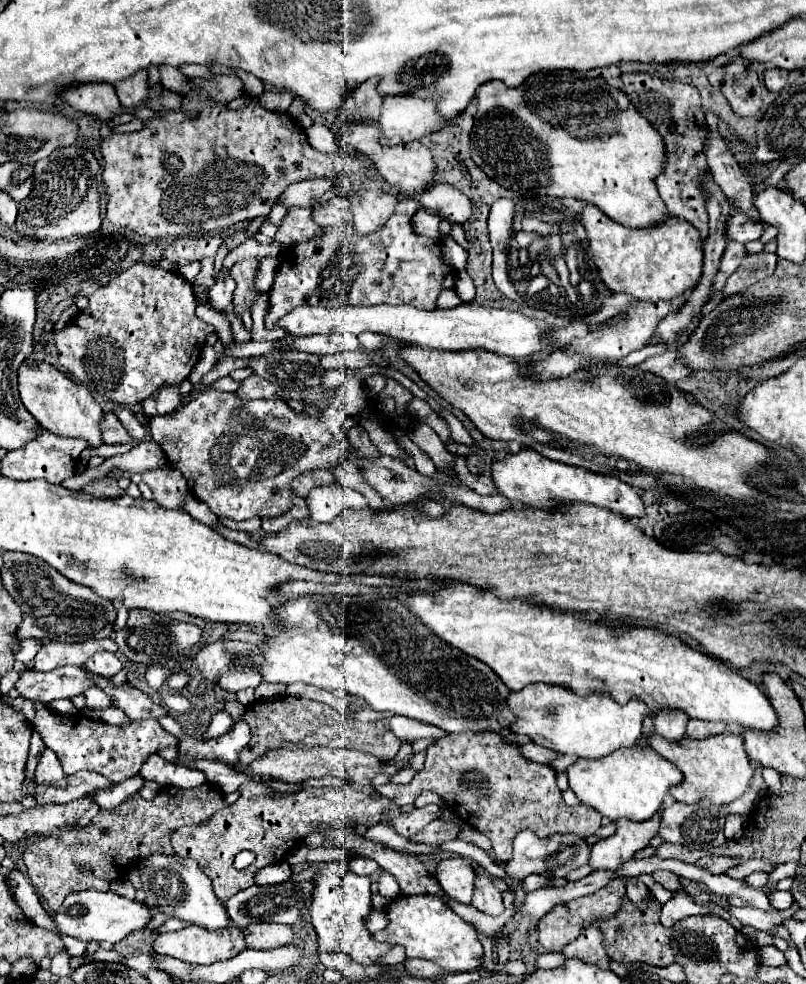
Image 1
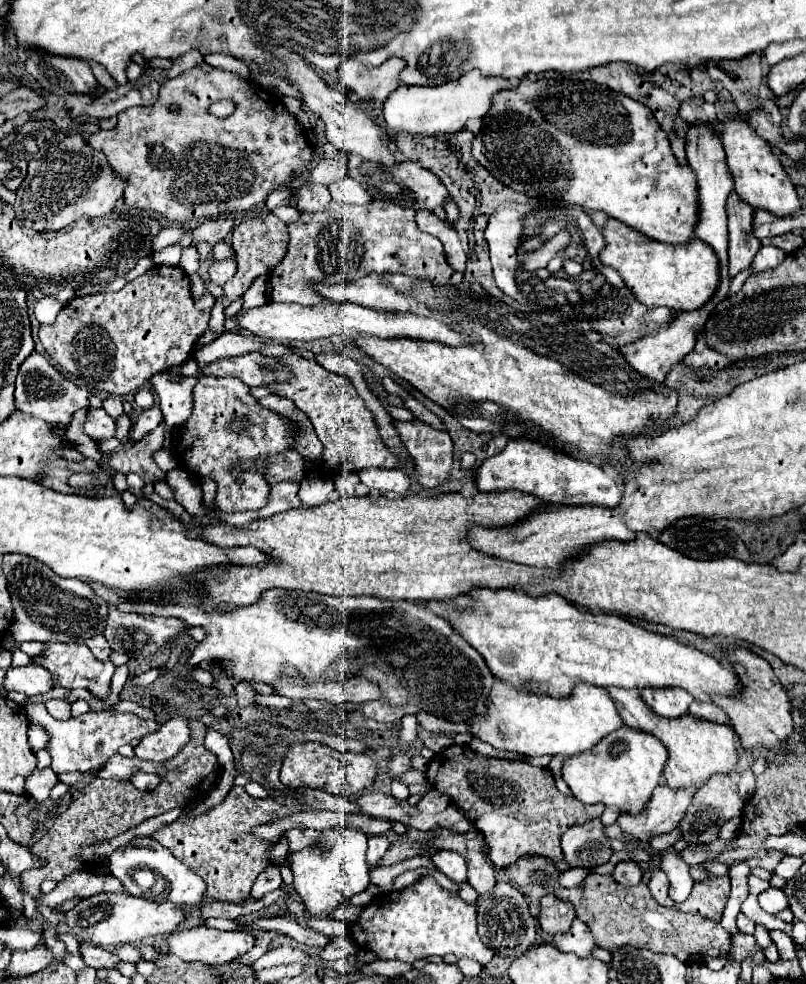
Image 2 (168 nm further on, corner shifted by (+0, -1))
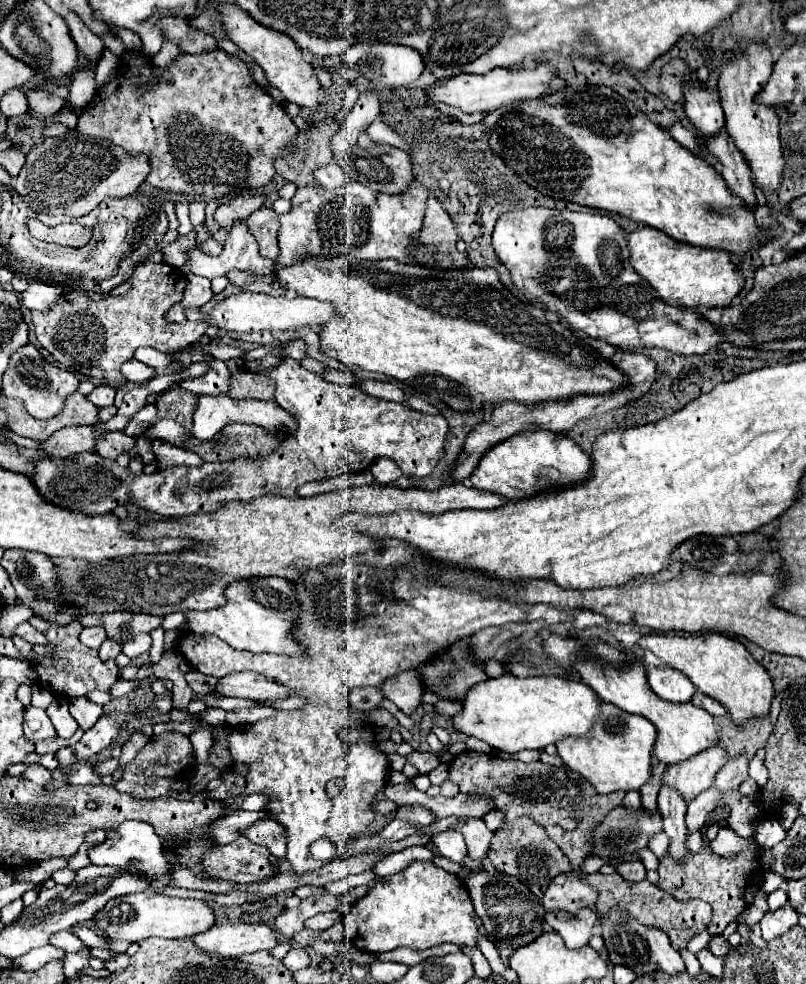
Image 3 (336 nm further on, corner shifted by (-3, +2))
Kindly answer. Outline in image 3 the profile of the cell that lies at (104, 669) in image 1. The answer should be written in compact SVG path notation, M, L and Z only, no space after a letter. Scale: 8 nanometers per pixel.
M85 627L81 631L81 643L91 647L91 649L99 649L101 643L105 641L105 629L99 629L99 627Z

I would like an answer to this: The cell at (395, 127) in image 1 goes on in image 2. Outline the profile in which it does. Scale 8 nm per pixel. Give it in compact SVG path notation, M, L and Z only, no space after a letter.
M478 70L464 74L458 80L442 86L406 86L402 84L394 90L384 102L384 122L388 130L400 132L408 130L418 136L434 136L434 134L452 134L464 128L470 118L482 118L492 104L494 92L500 88L512 88L512 82L506 78L486 78Z

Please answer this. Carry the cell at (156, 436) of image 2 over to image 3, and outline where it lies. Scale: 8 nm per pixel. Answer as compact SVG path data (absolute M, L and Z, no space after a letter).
M115 431L115 433L107 433L99 439L97 443L97 453L103 457L103 459L109 459L109 461L115 461L121 453L131 451L131 447L135 447L135 439L133 437L127 437L125 433L121 431Z

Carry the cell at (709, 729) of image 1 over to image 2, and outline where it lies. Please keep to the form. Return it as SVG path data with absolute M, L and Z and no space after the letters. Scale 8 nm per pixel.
M692 702L690 704L690 714L696 716L696 718L710 720L710 722L730 724L730 718L726 716L726 712L722 712L722 708L718 708L714 702Z

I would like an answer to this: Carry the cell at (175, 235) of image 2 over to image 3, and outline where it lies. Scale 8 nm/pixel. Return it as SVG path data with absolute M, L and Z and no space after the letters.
M193 201L193 203L189 205L189 219L191 219L191 225L193 225L193 227L203 225L203 219L205 219L205 207L207 207L205 201Z

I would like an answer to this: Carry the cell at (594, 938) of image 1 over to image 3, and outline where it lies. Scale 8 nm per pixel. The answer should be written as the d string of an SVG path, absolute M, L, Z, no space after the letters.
M581 909L575 915L569 913L547 913L545 921L563 937L569 949L581 949L589 945L597 917L591 909Z

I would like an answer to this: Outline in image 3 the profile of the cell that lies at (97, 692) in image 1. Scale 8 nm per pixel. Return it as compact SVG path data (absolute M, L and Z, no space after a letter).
M33 685L31 687L31 705L33 707L41 707L41 709L47 709L49 705L51 705L51 701L55 699L55 695L53 695L53 691L49 691L47 687L43 687L43 685Z

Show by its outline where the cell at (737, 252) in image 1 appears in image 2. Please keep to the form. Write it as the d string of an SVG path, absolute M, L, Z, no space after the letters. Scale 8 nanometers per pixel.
M732 190L726 204L728 214L728 254L730 254L730 276L736 276L740 270L748 268L762 246L762 242L752 232L754 210L750 204L738 198Z

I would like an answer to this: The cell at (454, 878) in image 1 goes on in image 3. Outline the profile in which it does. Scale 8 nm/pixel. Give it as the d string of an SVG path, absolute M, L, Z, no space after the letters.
M445 831L445 833L439 833L435 839L433 839L435 847L437 847L437 853L441 857L447 857L449 861L455 861L459 865L463 865L465 857L467 857L467 847L465 847L465 841L461 837L461 833L457 831Z

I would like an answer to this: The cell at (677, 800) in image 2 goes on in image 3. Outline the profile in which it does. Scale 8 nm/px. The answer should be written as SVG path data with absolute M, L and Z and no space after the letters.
M717 745L717 749L709 749L709 753L699 753L693 761L685 761L685 765L673 765L673 769L667 769L661 777L661 785L677 789L685 801L693 801L713 785L715 773L725 763L727 753Z

